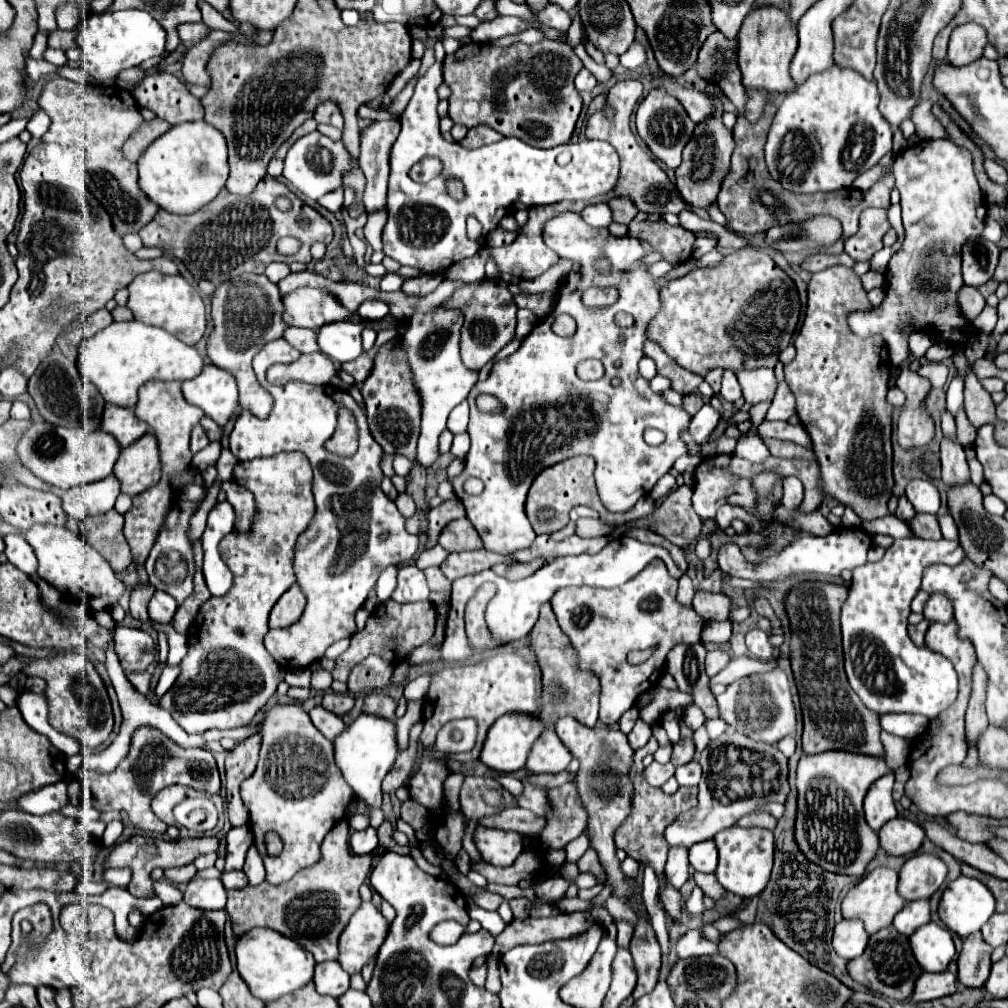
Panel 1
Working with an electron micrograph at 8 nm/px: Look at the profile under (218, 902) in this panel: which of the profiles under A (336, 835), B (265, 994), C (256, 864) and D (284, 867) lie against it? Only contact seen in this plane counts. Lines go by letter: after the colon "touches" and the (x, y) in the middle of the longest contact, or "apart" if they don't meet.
A: touches (226, 899)
B: apart
C: apart
D: apart

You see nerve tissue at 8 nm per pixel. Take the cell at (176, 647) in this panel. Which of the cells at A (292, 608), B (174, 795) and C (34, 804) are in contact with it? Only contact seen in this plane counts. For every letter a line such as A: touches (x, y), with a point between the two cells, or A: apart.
A: apart
B: apart
C: apart

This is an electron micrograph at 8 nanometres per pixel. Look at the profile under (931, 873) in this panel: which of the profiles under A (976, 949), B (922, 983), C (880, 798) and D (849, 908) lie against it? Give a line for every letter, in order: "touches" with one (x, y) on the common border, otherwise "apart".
A: apart
B: apart
C: apart
D: touches (897, 887)

